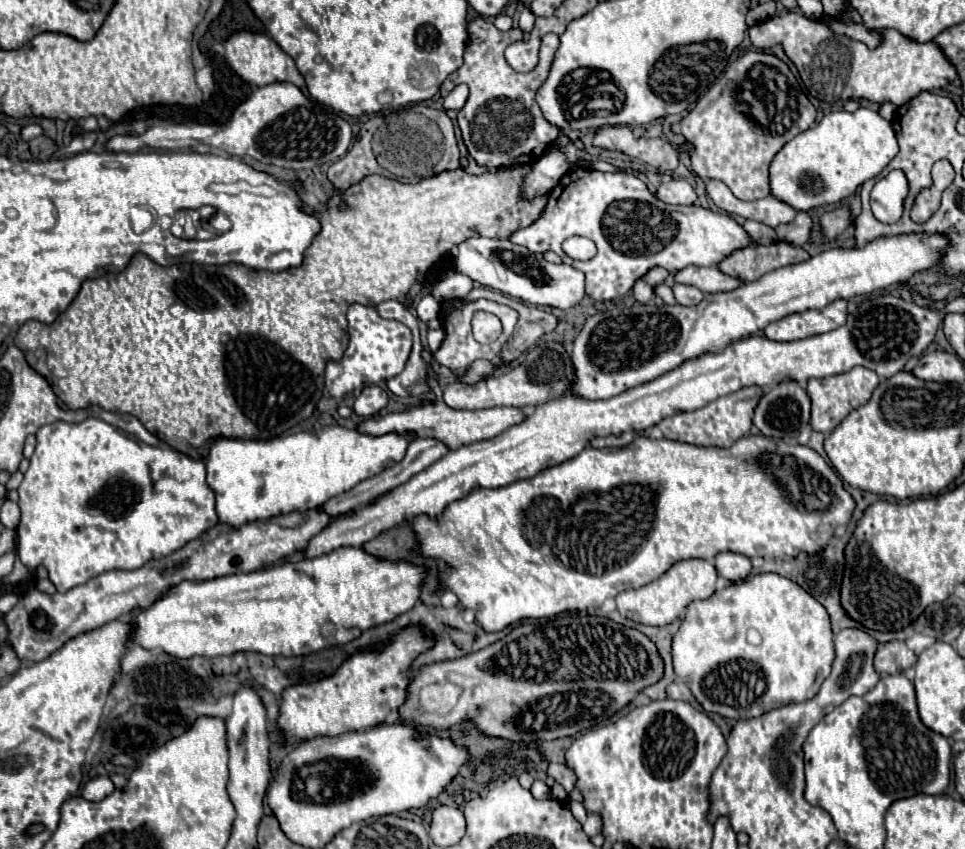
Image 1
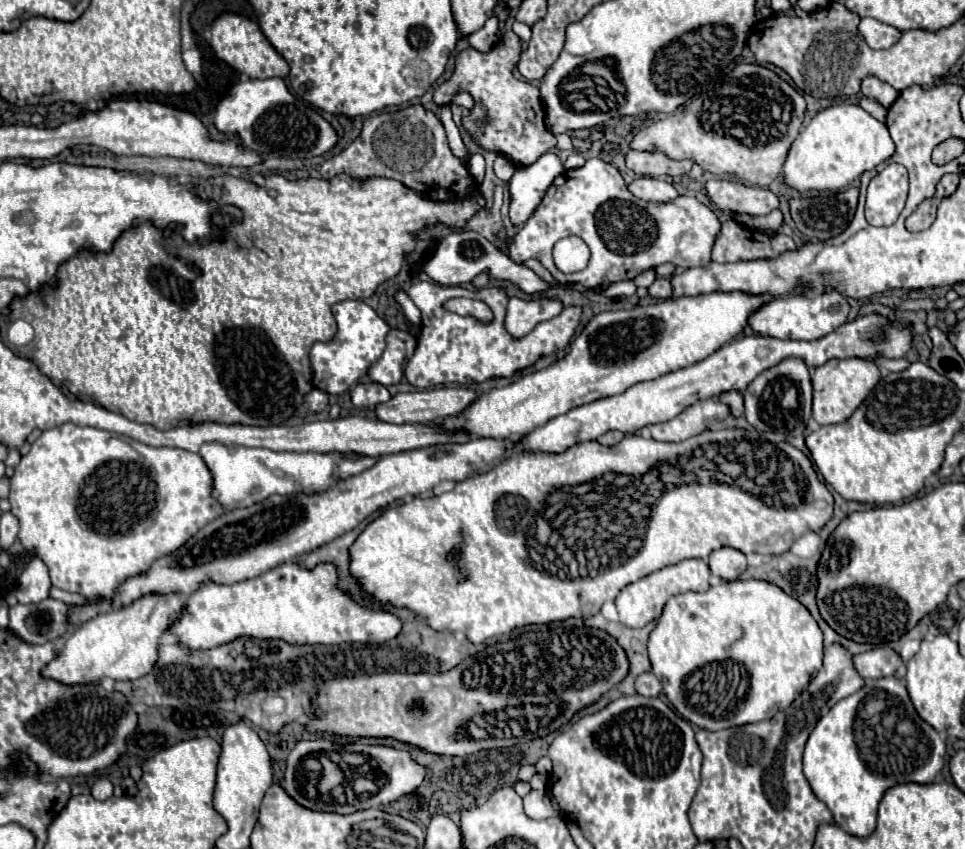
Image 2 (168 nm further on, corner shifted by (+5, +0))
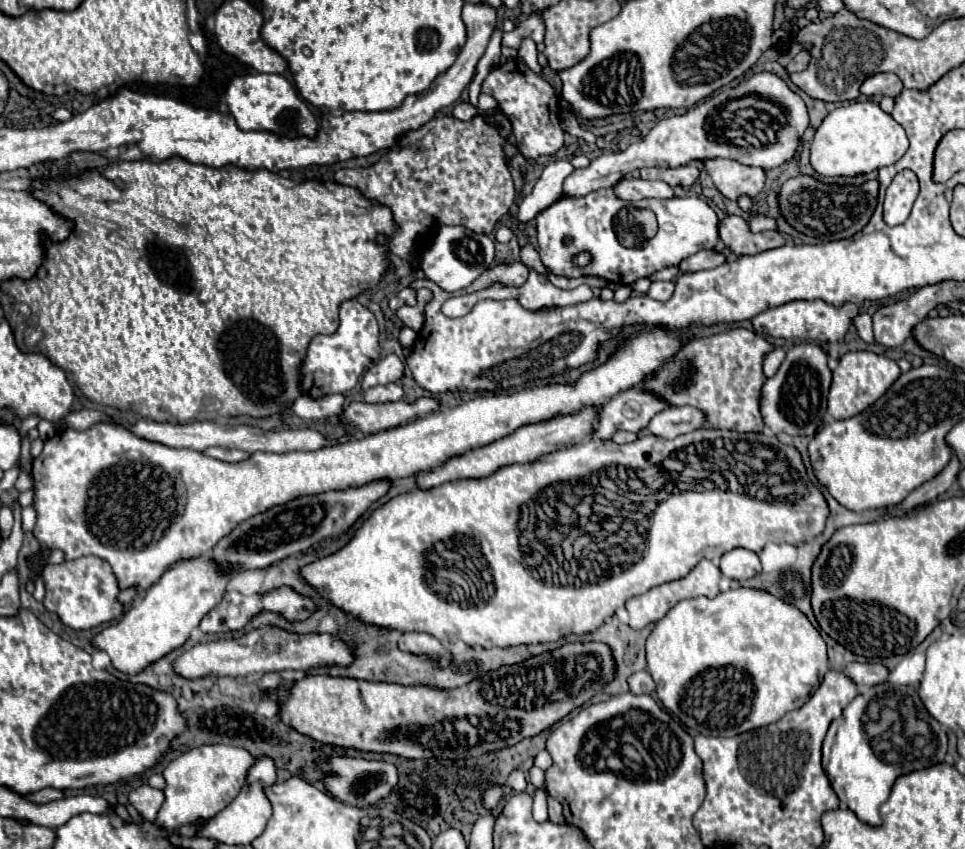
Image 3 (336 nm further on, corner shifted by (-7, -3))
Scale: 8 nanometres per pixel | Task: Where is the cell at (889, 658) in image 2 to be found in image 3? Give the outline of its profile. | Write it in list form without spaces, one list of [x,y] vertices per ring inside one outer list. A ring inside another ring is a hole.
[[[850,663],[846,667],[846,673],[856,685],[870,685],[870,687],[884,683],[890,675],[888,667],[884,667],[882,663]]]

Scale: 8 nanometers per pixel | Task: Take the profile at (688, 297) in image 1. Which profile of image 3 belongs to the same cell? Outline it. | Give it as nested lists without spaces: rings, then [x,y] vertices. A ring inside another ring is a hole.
[[[654,281],[648,291],[648,297],[656,301],[668,301],[672,293],[674,293],[674,281]]]

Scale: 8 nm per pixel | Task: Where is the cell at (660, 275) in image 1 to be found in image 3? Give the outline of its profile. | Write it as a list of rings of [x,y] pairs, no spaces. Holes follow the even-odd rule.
[[[698,251],[696,255],[684,259],[678,269],[682,273],[690,273],[690,271],[702,271],[702,269],[712,269],[724,263],[724,255],[720,255],[718,251]]]

